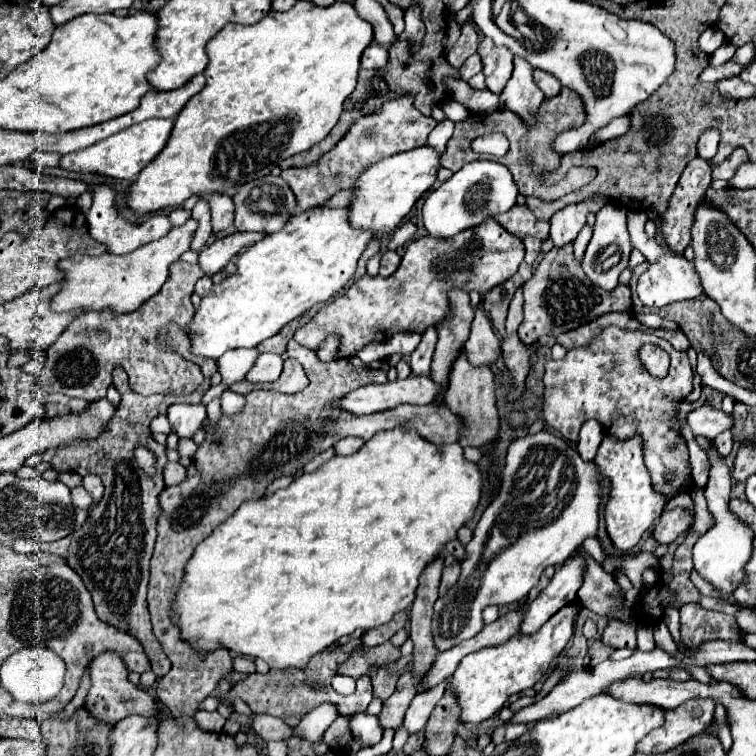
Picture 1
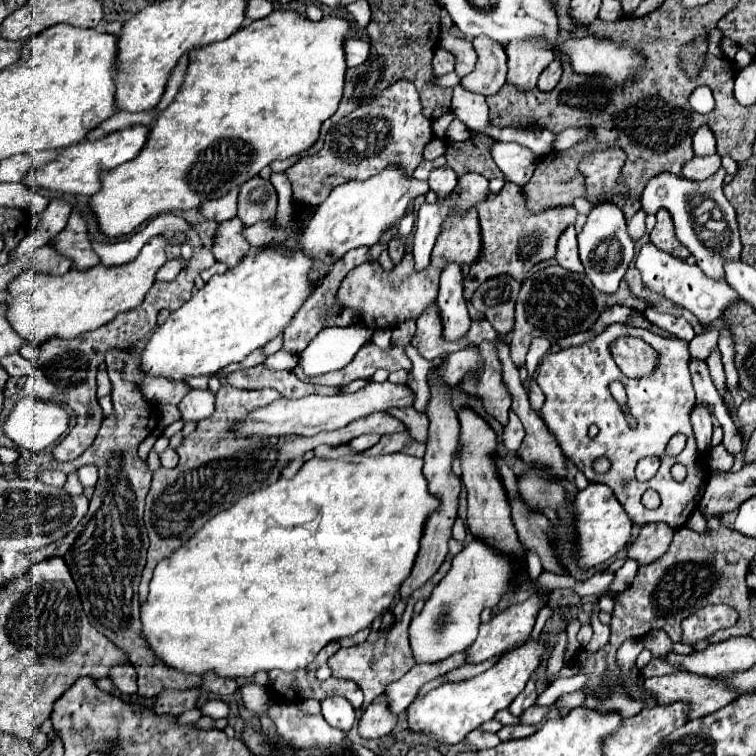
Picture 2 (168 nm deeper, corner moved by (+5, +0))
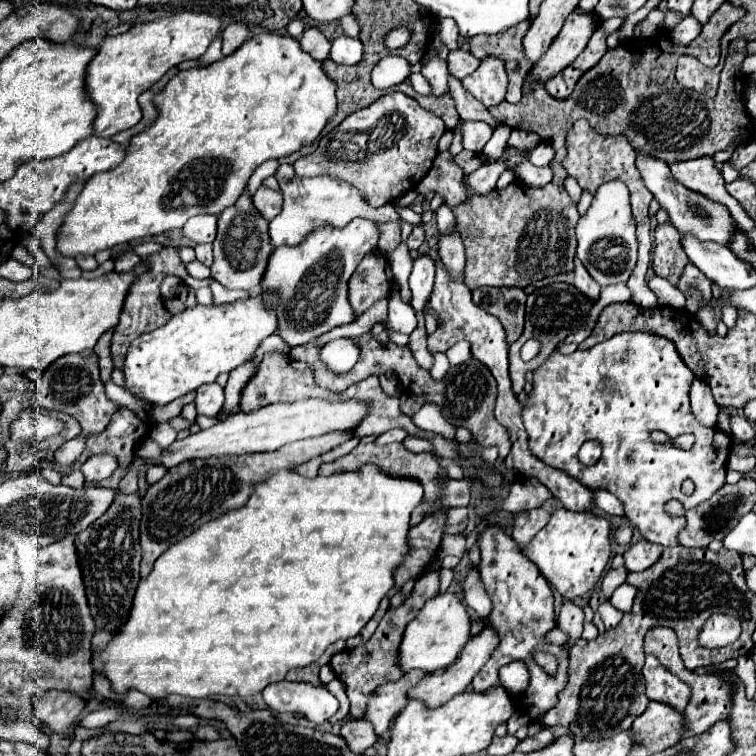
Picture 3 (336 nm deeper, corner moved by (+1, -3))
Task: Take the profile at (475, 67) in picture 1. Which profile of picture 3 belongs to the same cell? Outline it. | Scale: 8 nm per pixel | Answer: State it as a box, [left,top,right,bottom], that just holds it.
[447,49,481,79]

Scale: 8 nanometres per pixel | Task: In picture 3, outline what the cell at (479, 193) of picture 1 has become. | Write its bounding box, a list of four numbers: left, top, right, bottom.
[409,253,435,311]

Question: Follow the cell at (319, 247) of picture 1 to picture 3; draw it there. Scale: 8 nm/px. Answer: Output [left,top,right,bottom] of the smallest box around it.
[125,291,279,405]

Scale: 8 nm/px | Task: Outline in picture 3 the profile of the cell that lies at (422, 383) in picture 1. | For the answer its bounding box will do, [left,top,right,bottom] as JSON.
[161,399,371,469]

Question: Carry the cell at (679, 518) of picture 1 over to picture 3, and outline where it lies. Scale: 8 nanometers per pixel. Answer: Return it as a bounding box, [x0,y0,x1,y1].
[623,539,663,571]

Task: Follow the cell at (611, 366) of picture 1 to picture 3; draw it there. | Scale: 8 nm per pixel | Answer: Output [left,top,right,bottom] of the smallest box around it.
[523,331,731,547]

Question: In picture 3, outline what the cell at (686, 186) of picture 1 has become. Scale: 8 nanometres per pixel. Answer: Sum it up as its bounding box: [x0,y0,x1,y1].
[653,223,689,285]

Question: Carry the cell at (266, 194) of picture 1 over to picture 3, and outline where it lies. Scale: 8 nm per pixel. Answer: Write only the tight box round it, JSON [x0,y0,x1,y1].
[253,185,283,221]

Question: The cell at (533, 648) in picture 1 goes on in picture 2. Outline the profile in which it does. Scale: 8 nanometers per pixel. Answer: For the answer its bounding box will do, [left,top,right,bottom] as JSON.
[407,640,545,746]

